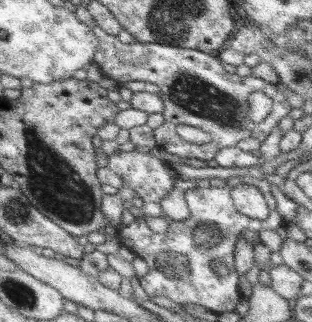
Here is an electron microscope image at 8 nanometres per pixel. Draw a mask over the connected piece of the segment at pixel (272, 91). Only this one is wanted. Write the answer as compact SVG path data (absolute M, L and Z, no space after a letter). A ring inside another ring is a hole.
M96 30L98 48L92 61L98 65L102 75L125 84L128 81L148 81L160 89L159 97L164 101L164 123L154 129L156 147L166 153L187 159L201 159L203 162L214 159L221 148L236 146L248 138L257 139L260 144L268 141L272 129L288 116L291 111L285 90L278 84L266 82L255 75L241 77L224 70L222 62L215 54L197 49L177 48L171 45L151 43L124 43L117 36L110 36L102 30ZM260 91L273 100L273 107L265 124L254 123L248 119L248 98L251 93ZM178 125L190 125L208 132L212 141L198 146L187 143L176 133Z

